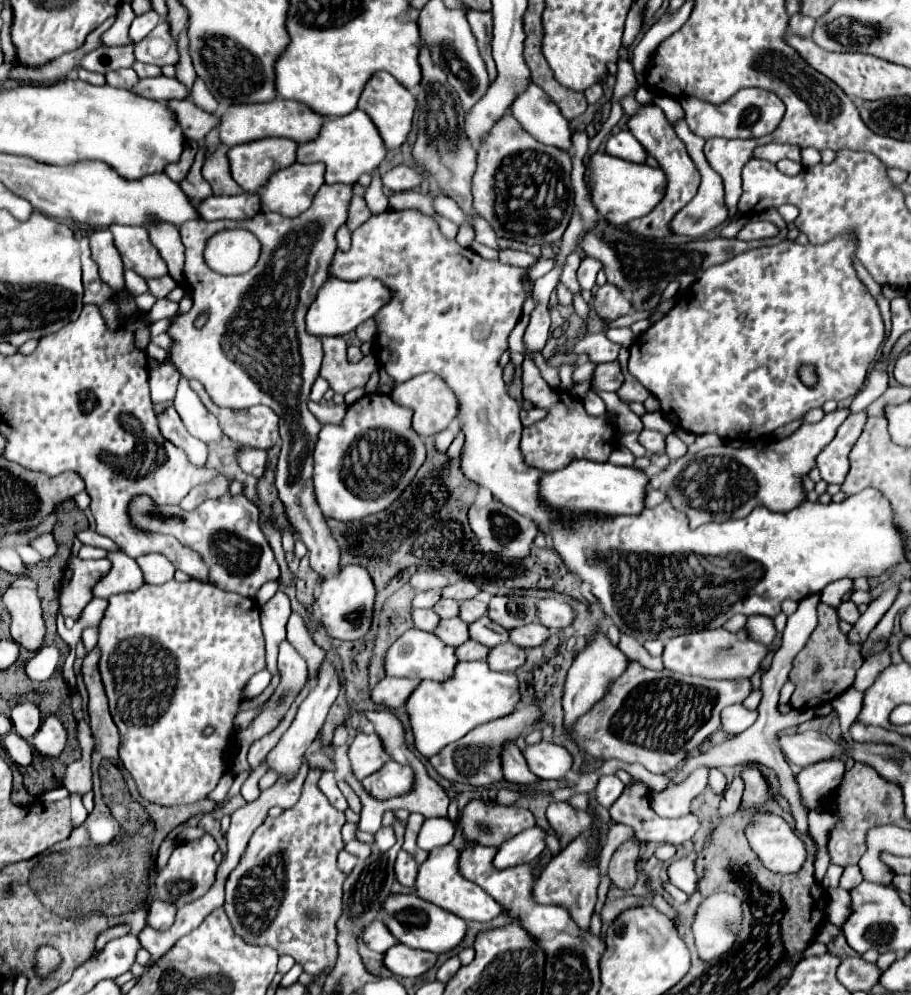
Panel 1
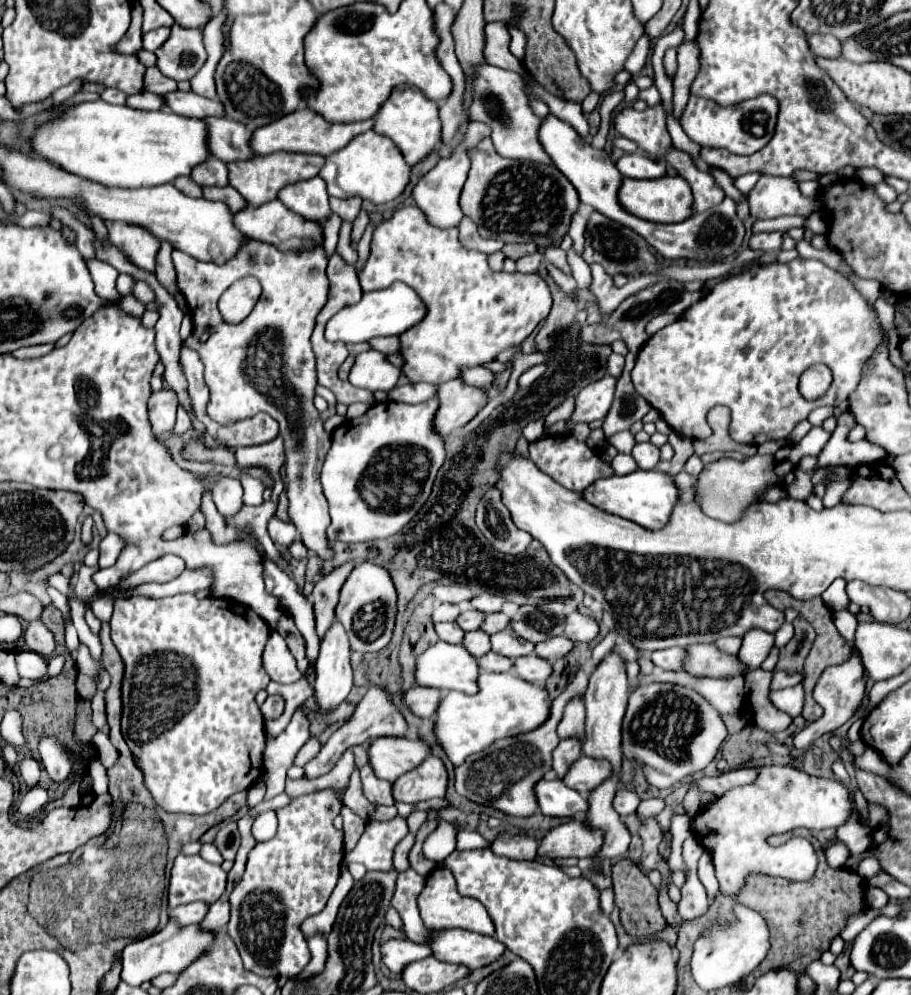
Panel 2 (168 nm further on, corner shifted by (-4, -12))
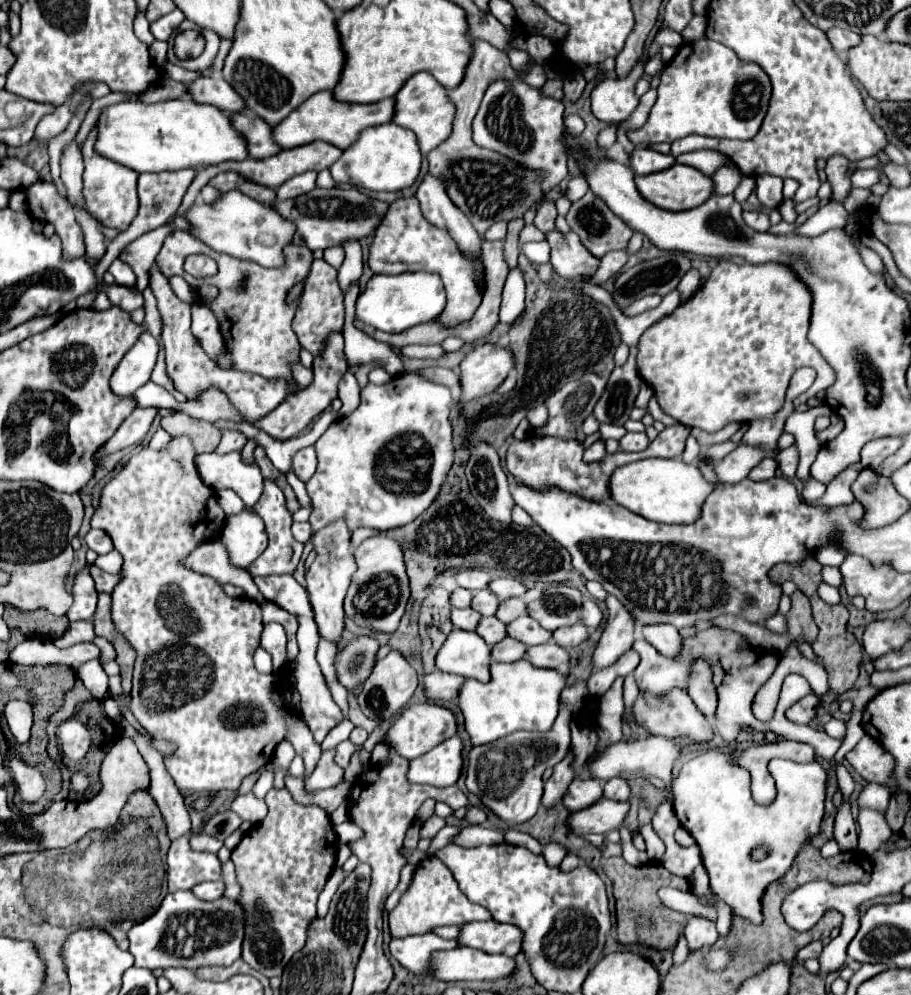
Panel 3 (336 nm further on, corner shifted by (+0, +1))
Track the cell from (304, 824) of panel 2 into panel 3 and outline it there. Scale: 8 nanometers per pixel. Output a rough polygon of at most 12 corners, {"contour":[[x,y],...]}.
{"contour":[[265,796],[231,860],[243,960],[267,978],[307,938],[335,868],[319,806]]}

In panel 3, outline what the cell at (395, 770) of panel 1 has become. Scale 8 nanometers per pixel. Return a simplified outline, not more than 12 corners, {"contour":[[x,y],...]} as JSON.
{"contour":[[453,736],[411,760],[409,782],[453,786],[463,740]]}

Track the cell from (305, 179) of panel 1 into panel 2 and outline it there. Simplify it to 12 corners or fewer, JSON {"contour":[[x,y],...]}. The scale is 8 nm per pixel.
{"contour":[[321,177],[279,191],[289,211],[321,225],[330,258],[341,217],[329,209]]}

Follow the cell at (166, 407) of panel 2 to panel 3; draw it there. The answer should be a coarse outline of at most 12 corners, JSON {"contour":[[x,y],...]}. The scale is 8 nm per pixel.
{"contour":[[155,408],[133,410],[95,452],[101,460],[137,444],[147,434]]}

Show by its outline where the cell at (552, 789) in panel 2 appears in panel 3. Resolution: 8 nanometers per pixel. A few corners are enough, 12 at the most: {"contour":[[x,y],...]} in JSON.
{"contour":[[575,778],[563,806],[571,812],[595,804],[603,796],[599,780]]}

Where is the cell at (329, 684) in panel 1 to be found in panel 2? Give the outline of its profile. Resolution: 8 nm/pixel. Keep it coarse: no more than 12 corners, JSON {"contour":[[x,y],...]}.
{"contour":[[339,623],[323,637],[315,671],[319,715],[353,687],[349,639]]}

